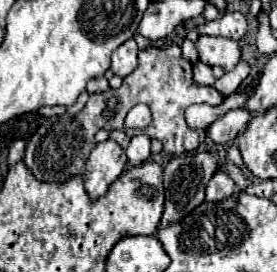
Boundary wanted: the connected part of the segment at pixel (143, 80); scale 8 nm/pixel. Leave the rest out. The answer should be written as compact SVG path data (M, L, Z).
M176 44L168 48L148 48L138 54L138 68L128 74L118 90L106 90L100 94L92 94L74 118L70 114L62 116L52 116L46 118L40 128L32 134L32 138L26 144L26 154L24 154L24 164L26 168L34 174L36 180L40 182L54 182L54 184L64 184L72 176L82 176L84 174L84 162L92 148L96 146L96 132L98 130L122 130L124 128L124 118L132 106L138 102L148 104L152 110L152 122L142 128L142 130L132 130L130 136L134 134L146 134L148 138L156 138L162 142L164 152L180 156L184 152L196 150L204 138L206 132L192 130L186 120L184 120L184 110L190 104L204 102L210 106L220 106L224 96L214 88L214 86L200 86L192 78L192 64L180 56L180 48Z

